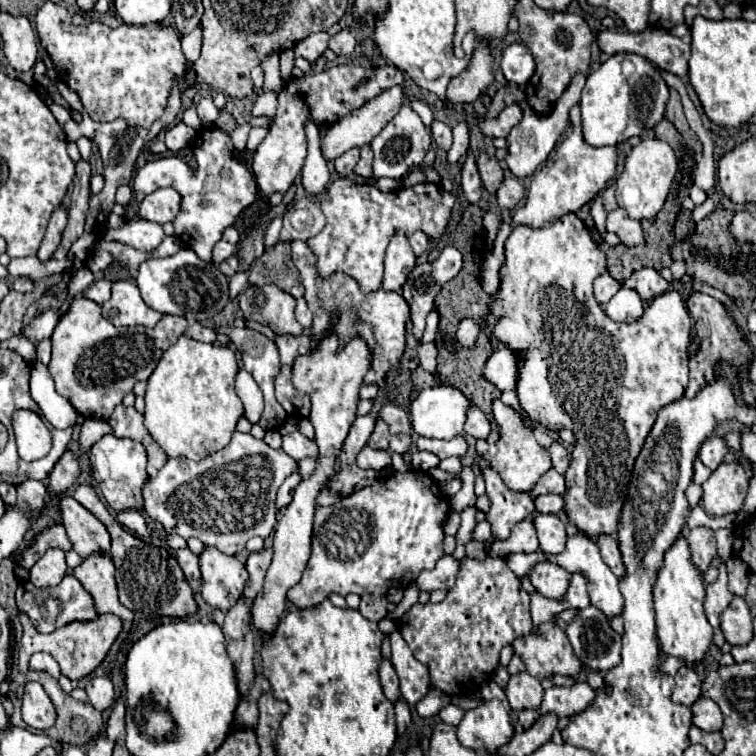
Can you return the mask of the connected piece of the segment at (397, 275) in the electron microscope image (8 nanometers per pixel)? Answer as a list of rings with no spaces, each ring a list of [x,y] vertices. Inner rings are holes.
[[[393,236],[385,256],[385,276],[381,284],[383,290],[399,292],[413,268],[415,268],[415,254],[409,246],[409,240],[405,236]]]

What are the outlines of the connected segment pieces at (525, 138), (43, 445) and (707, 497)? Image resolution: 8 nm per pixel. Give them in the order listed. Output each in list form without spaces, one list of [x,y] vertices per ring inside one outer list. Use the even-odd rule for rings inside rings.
[[[577,74],[575,80],[569,84],[569,88],[563,93],[563,96],[555,103],[553,114],[547,116],[547,118],[539,118],[539,116],[533,114],[533,110],[529,106],[523,106],[523,102],[519,104],[521,110],[523,110],[523,118],[507,136],[507,156],[505,156],[507,166],[513,172],[513,176],[517,176],[517,178],[531,176],[547,160],[547,156],[553,150],[553,146],[557,144],[561,132],[569,124],[569,110],[571,110],[571,106],[579,104],[579,96],[581,96],[583,86],[585,86],[585,76]]]
[[[16,410],[12,416],[12,428],[21,458],[37,460],[51,450],[51,434],[37,413]]]
[[[723,462],[707,482],[703,482],[701,506],[707,514],[725,516],[739,512],[745,500],[749,478],[739,462]]]

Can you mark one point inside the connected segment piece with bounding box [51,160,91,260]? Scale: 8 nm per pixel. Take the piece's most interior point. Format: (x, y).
(79, 197)

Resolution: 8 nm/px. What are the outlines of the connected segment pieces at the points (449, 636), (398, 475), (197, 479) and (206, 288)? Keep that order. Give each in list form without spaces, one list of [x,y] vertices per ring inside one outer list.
[[[487,556],[483,562],[463,558],[461,570],[457,574],[457,584],[449,590],[447,598],[439,604],[415,604],[397,620],[397,628],[405,642],[411,646],[413,656],[427,664],[431,674],[431,686],[449,694],[459,696],[479,688],[491,678],[491,672],[499,666],[499,652],[503,646],[511,644],[515,638],[527,636],[533,628],[529,612],[529,594],[521,588],[517,576],[509,570],[503,558]]]
[[[407,470],[407,472],[395,472],[391,474],[389,478],[381,480],[381,482],[375,482],[375,486],[369,486],[369,488],[363,488],[361,492],[355,492],[353,496],[347,496],[347,498],[341,498],[337,504],[333,506],[327,506],[327,508],[317,508],[315,510],[315,528],[313,528],[313,552],[311,552],[311,558],[309,558],[309,564],[303,572],[303,578],[299,584],[295,584],[289,592],[287,592],[287,598],[297,606],[297,608],[311,608],[319,602],[323,602],[329,594],[339,594],[339,596],[347,596],[351,592],[355,594],[387,594],[389,588],[407,588],[407,584],[415,582],[415,578],[419,576],[419,572],[423,570],[429,570],[429,568],[435,568],[437,560],[443,556],[443,538],[445,538],[445,532],[443,532],[443,520],[447,518],[451,506],[449,506],[449,498],[441,492],[439,484],[429,478],[425,472],[421,470]]]
[[[235,430],[225,448],[201,462],[183,456],[171,458],[143,488],[145,512],[161,522],[167,534],[179,534],[185,540],[197,536],[205,546],[213,546],[223,554],[237,554],[245,550],[249,538],[271,534],[277,522],[277,490],[297,470],[295,460],[281,448],[273,450],[265,440]]]
[[[181,248],[167,258],[151,258],[141,264],[137,284],[145,304],[161,314],[183,316],[189,322],[205,322],[229,304],[229,280],[213,264],[201,260],[191,248]]]

